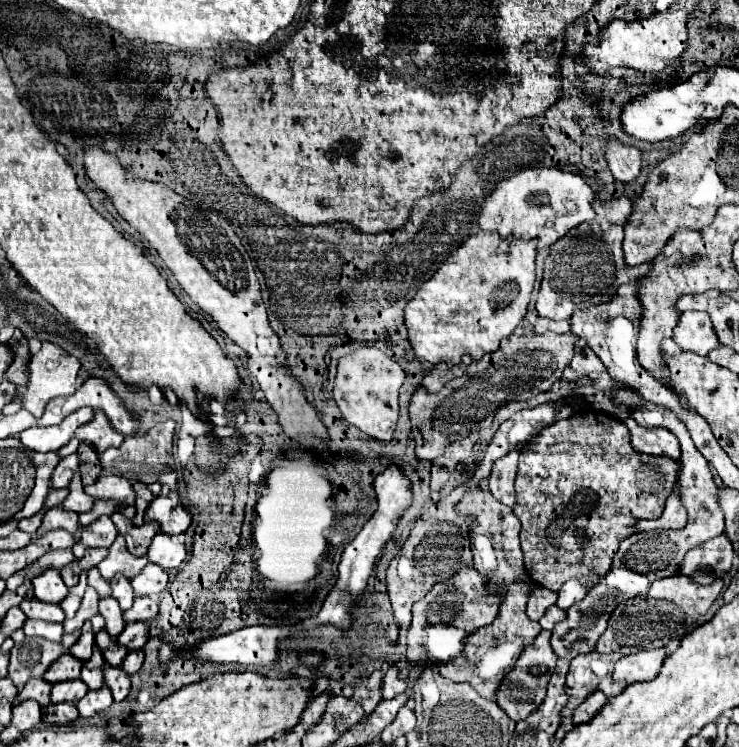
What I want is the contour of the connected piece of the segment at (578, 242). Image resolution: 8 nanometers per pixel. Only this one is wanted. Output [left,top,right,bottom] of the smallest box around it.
[537,195,649,321]

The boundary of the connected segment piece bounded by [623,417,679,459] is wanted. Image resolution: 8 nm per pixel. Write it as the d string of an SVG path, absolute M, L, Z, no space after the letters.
M627 417L623 421L629 429L631 435L631 445L637 453L647 453L647 455L665 455L671 459L679 459L679 445L677 445L677 437L673 437L673 433L669 433L667 429L661 427L641 427L637 425L631 417Z

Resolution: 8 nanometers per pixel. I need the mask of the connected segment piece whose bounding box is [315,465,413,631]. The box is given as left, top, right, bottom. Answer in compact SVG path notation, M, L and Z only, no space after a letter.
M389 465L385 471L381 471L375 477L373 487L375 487L375 493L377 493L377 511L361 527L357 537L345 547L345 551L341 555L341 563L339 563L339 577L337 577L335 589L329 593L329 597L323 603L323 609L315 617L317 623L335 625L341 631L347 631L351 627L351 613L349 611L355 605L355 601L363 595L363 589L367 587L367 579L369 579L369 575L373 571L377 555L383 551L387 541L393 537L397 519L411 505L411 497L413 497L411 495L411 481L405 477L405 473L397 465Z

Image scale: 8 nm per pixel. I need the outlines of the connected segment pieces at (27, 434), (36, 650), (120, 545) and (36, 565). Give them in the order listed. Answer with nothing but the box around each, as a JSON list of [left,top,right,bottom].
[[21,407,95,453],[9,631,79,691],[97,535,149,579],[7,549,75,589]]

